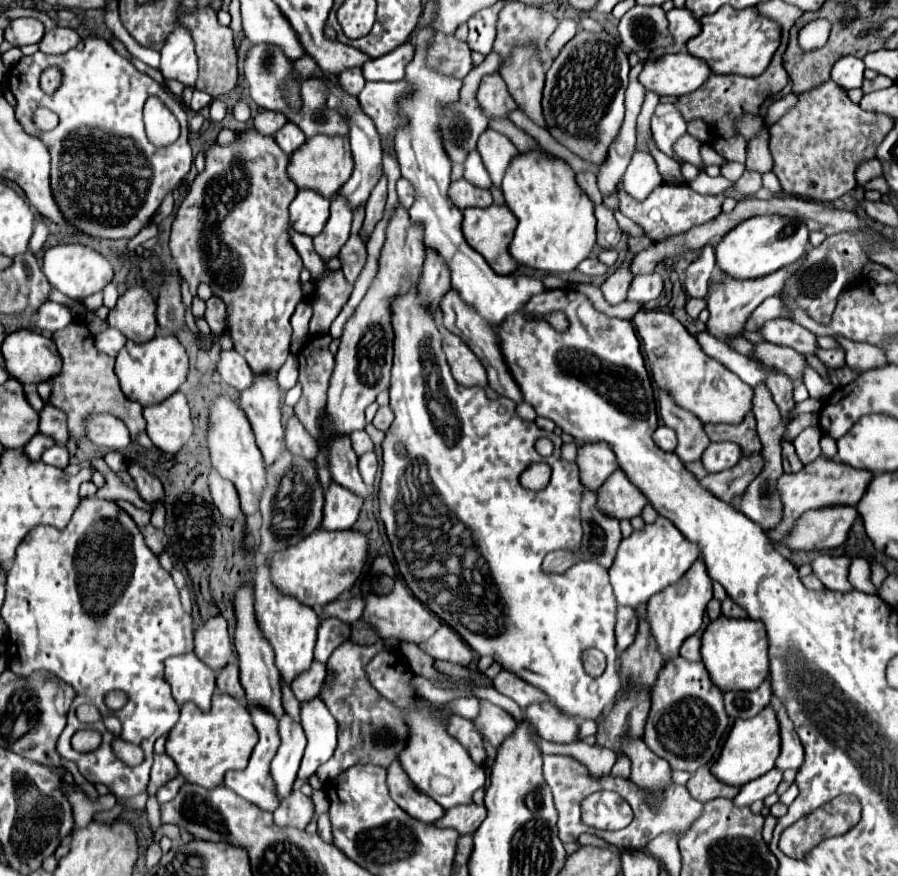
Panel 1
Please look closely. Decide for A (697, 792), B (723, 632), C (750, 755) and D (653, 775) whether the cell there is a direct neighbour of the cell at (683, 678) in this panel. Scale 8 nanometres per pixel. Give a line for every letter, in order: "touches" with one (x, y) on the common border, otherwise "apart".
A: touches (699, 767)
B: touches (709, 677)
C: touches (715, 758)
D: touches (655, 753)

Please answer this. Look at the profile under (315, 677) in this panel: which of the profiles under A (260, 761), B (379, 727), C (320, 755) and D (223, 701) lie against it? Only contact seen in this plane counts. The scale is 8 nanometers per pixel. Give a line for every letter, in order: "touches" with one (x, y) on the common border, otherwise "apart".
A: apart
B: touches (321, 686)
C: touches (309, 698)
D: apart

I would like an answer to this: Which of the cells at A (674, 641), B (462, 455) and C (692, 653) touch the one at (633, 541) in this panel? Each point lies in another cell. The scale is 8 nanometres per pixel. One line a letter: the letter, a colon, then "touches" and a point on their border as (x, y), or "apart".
A: touches (676, 581)
B: touches (612, 588)
C: apart

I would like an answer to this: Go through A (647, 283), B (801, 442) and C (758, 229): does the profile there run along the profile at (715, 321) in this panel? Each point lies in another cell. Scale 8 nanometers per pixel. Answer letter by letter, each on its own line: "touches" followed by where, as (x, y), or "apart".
A: apart
B: apart
C: touches (762, 275)

